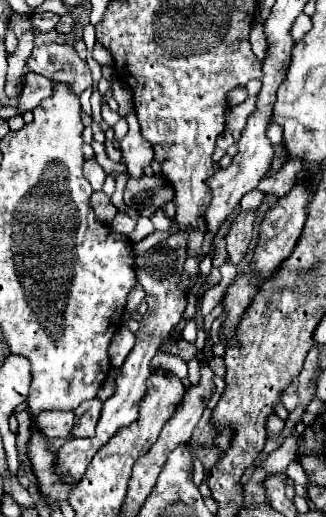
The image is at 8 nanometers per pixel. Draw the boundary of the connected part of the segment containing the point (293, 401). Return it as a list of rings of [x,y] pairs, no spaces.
[[[290,385],[286,391],[282,391],[282,395],[280,395],[280,401],[284,403],[284,407],[288,409],[288,411],[294,411],[294,407],[298,405],[298,395],[296,395],[296,387],[294,385]]]

